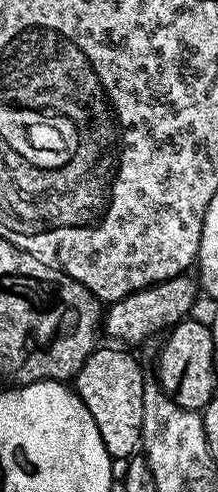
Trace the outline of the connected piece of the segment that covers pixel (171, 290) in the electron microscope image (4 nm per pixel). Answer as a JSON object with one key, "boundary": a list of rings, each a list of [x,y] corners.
{"boundary":[[[189,274],[165,279],[163,283],[154,283],[105,308],[105,334],[107,331],[112,338],[123,339],[126,343],[142,343],[145,339],[152,338],[157,331],[165,332],[187,318],[193,312],[190,310],[193,309],[198,295],[200,296],[200,288]]]}

